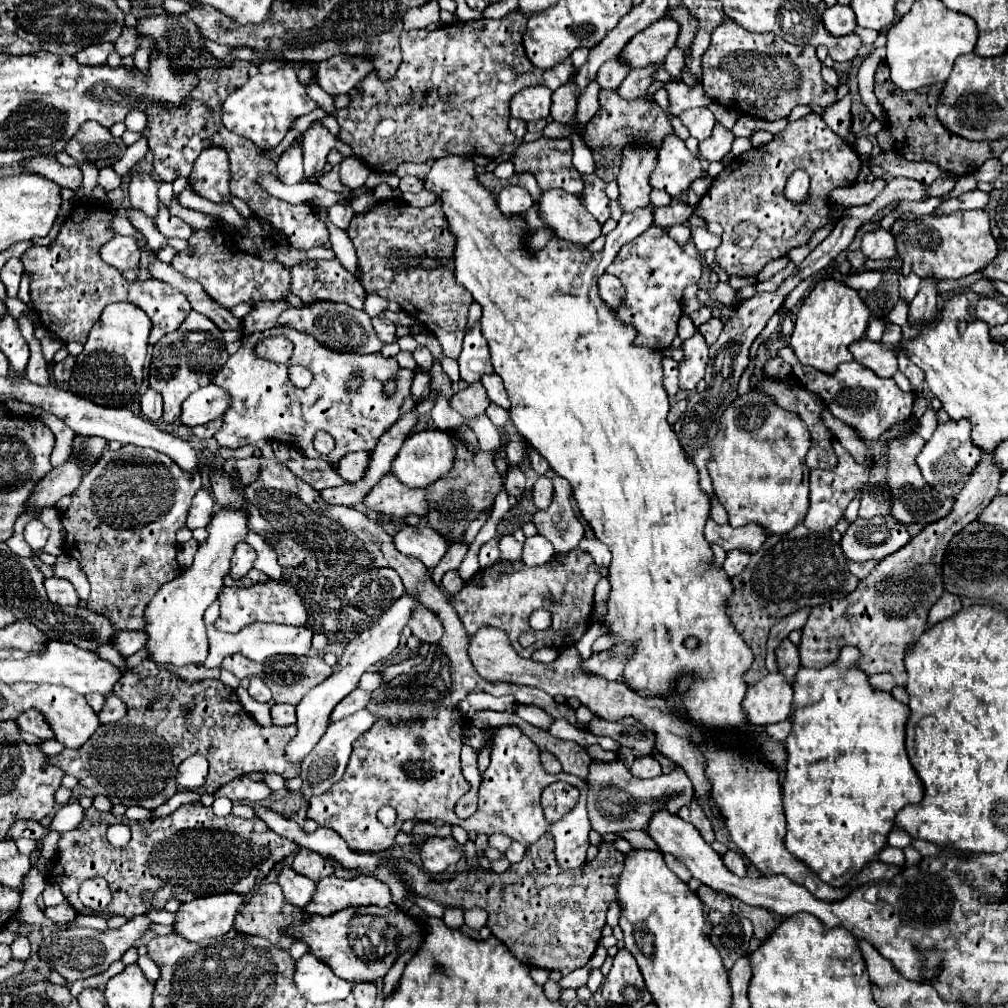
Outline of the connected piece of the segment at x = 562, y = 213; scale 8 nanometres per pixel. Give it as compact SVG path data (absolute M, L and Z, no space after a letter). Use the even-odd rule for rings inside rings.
M560 188L542 192L540 218L556 232L558 238L586 246L588 240L596 240L602 234L602 224L580 204L578 196Z

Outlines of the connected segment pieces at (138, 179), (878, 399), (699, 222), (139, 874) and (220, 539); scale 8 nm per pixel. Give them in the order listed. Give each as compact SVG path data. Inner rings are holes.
M134 174L130 182L130 202L136 210L144 212L148 218L158 218L158 184L150 174Z
M790 346L780 348L778 356L782 356L784 362L788 362L792 366L794 378L806 390L810 388L810 392L818 394L826 402L826 406L828 406L828 410L832 410L834 418L840 418L856 432L862 432L862 436L868 440L882 436L890 426L904 422L912 414L914 392L902 392L894 380L878 378L872 370L864 368L858 362L844 362L842 366L838 366L838 370L834 374L822 374L810 366L798 364L798 358L794 356Z
M692 214L692 218L688 220L688 228L692 234L692 242L700 252L708 248L718 248L718 244L721 243L721 237L708 232L706 220L698 218L696 214Z
M194 802L180 806L172 816L128 824L132 840L126 848L114 848L106 840L106 830L112 826L112 814L88 808L82 824L62 834L58 842L60 858L52 866L48 882L66 886L66 900L78 912L84 912L88 908L78 900L78 888L86 878L100 876L108 882L112 900L104 912L96 914L102 918L126 916L128 920L148 912L142 892L152 892L150 904L156 908L162 908L170 896L180 902L190 902L200 896L222 892L248 894L266 878L276 862L296 848L294 842L262 824L262 820L244 820L234 814L218 818L212 808Z
M220 506L206 526L208 538L200 542L192 568L184 570L174 580L166 582L152 602L146 608L146 628L148 634L146 648L150 650L150 658L162 668L166 664L186 666L194 662L204 662L208 656L208 636L204 626L204 610L216 600L220 588L224 586L224 576L230 570L230 558L234 554L234 546L244 542L250 528L248 528L248 514L246 510L226 510Z

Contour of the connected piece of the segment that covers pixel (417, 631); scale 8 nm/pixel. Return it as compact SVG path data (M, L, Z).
M416 610L414 616L408 622L412 634L416 638L420 638L426 644L434 644L438 642L438 638L442 638L442 622L438 622L438 618L434 618L434 614L430 614L430 610Z

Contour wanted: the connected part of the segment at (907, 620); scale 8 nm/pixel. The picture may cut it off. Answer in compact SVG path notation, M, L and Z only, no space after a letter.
M994 450L982 454L982 462L978 462L978 466L970 472L970 478L956 496L954 510L946 518L922 528L922 532L914 536L904 548L880 560L876 568L858 582L858 590L850 592L842 600L812 608L810 618L802 628L802 642L798 646L804 668L826 668L838 660L844 646L854 646L860 650L858 668L866 676L886 672L896 678L898 686L906 684L902 658L908 644L912 644L928 628L928 612L944 594L942 560L948 542L964 526L974 522L998 492L998 480L1002 472L992 466L992 456Z

